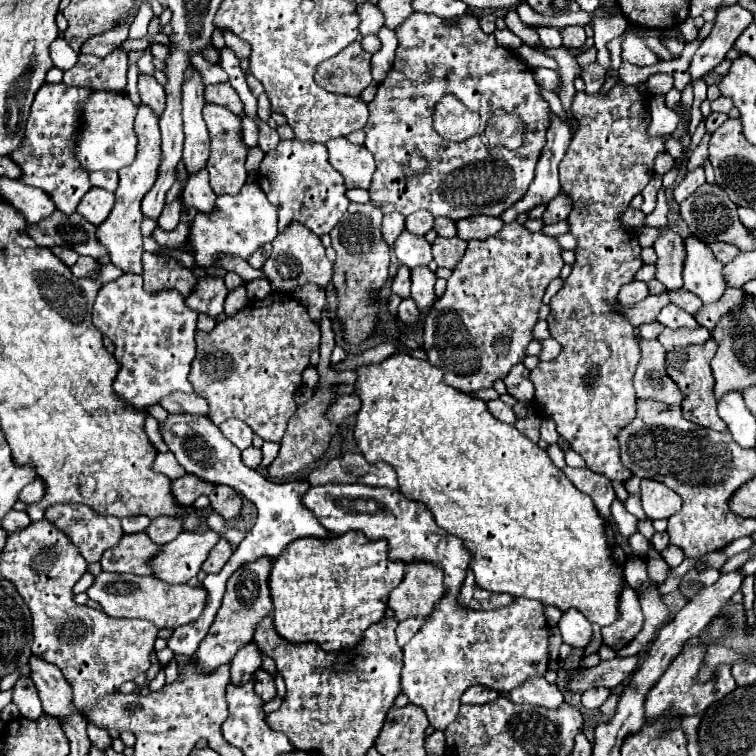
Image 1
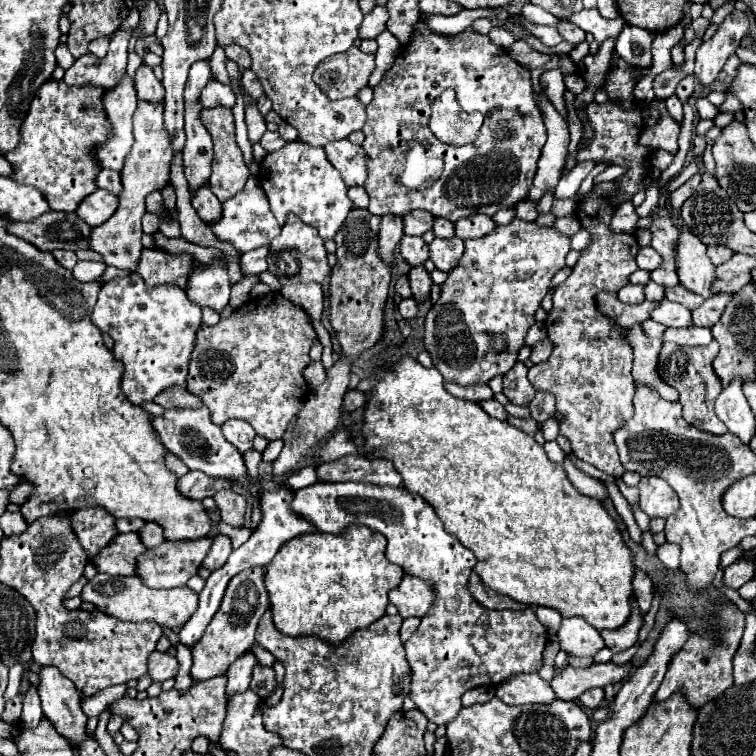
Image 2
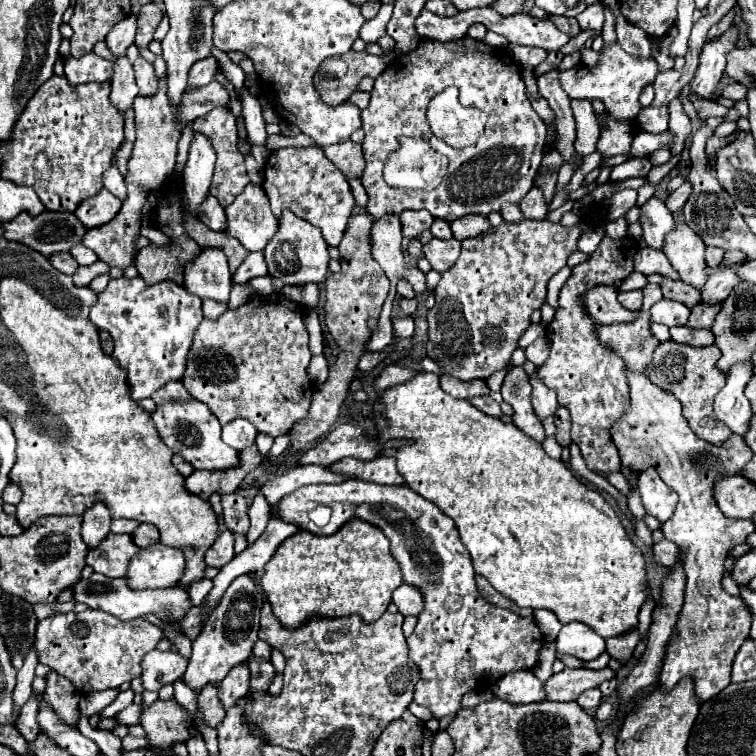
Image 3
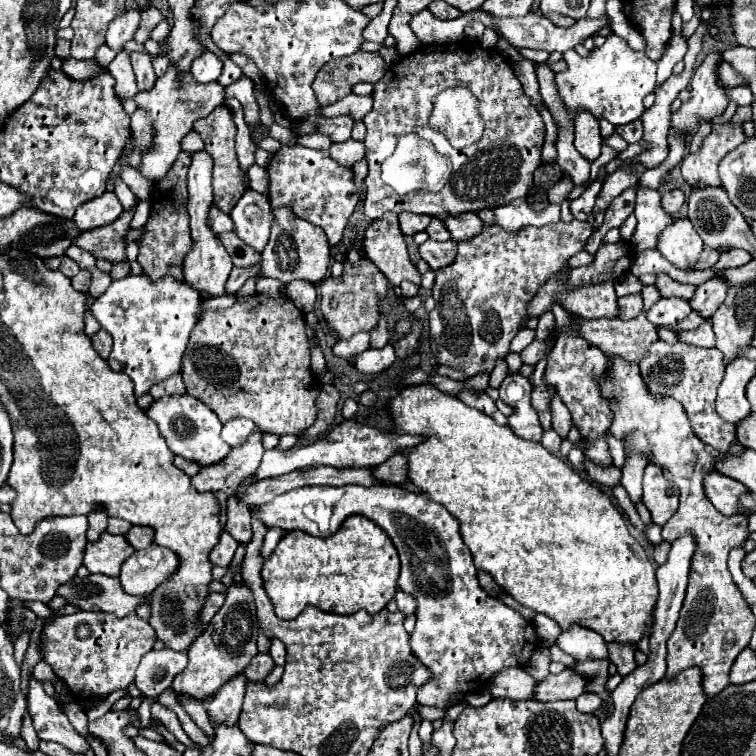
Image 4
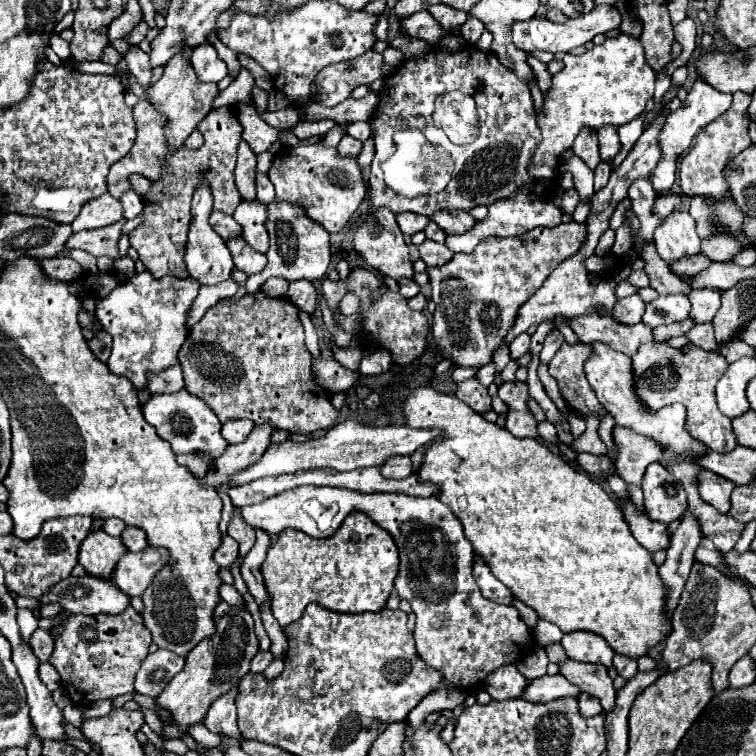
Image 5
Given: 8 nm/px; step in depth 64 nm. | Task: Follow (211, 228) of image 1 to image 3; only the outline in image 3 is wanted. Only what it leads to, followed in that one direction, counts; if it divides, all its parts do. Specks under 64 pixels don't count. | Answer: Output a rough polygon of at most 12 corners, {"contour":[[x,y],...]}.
{"contour":[[248,184],[226,208],[226,232],[250,252],[278,230],[266,192]]}

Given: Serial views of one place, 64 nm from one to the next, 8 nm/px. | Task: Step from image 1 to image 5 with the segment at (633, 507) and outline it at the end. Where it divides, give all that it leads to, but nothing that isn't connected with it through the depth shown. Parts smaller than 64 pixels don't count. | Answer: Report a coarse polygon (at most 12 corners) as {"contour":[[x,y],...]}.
{"contour":[[576,452],[576,462],[590,474],[614,474],[608,456]]}

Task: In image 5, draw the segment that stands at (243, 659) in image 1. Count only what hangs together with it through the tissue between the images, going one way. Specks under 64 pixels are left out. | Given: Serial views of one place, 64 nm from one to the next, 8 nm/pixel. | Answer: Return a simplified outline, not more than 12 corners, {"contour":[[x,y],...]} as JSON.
{"contour":[[236,688],[218,698],[204,720],[214,734],[240,738]]}

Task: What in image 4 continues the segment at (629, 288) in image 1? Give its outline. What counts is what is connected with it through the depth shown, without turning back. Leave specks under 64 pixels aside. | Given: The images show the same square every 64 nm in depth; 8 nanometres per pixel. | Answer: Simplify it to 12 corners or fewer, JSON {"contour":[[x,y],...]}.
{"contour":[[640,294],[618,298],[622,320],[632,320],[642,312]]}

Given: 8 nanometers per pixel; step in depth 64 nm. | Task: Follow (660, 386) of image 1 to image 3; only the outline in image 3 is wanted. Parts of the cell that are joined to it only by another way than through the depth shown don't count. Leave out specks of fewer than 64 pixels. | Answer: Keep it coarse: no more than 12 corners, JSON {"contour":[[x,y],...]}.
{"contour":[[646,284],[640,316],[598,324],[604,348],[630,370],[644,372],[660,344],[650,332],[650,308],[660,284]]}

